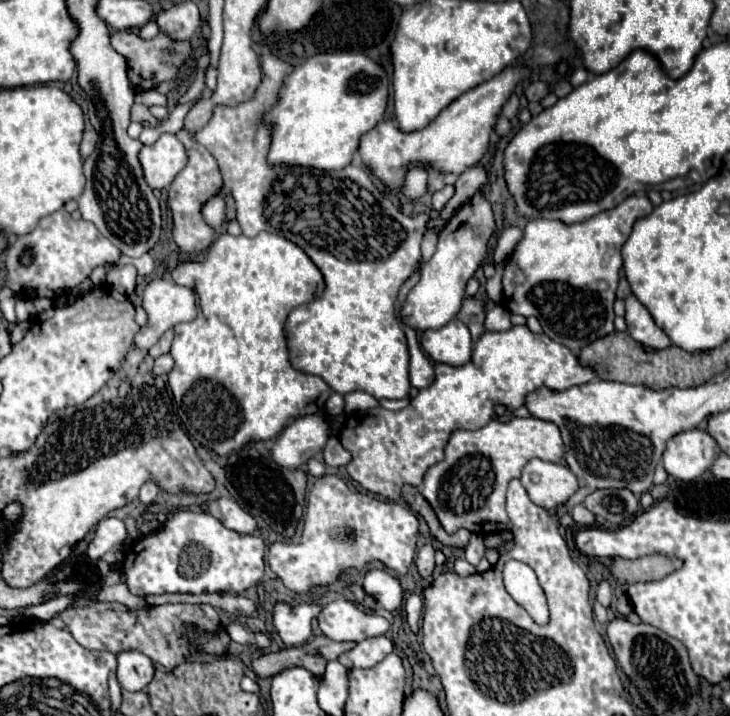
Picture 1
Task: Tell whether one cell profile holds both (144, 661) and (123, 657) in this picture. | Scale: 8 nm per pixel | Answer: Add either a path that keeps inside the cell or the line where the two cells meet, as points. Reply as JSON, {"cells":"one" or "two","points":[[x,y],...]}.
{"cells":"one","points":[[134,659]]}

